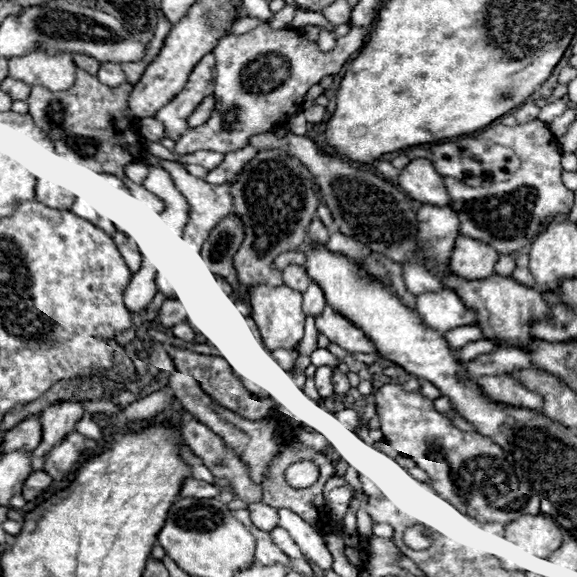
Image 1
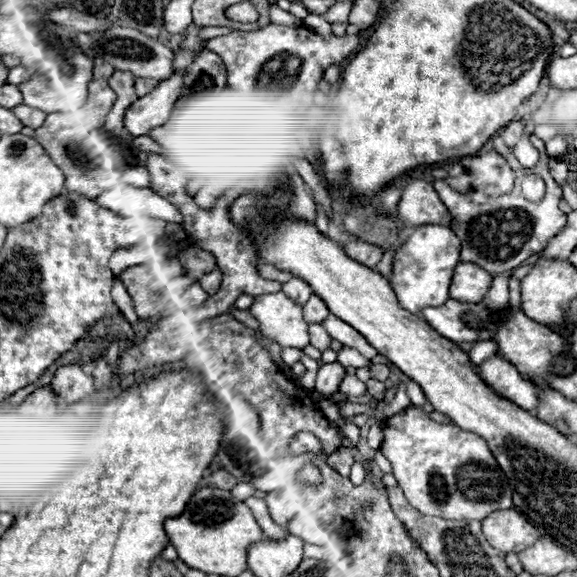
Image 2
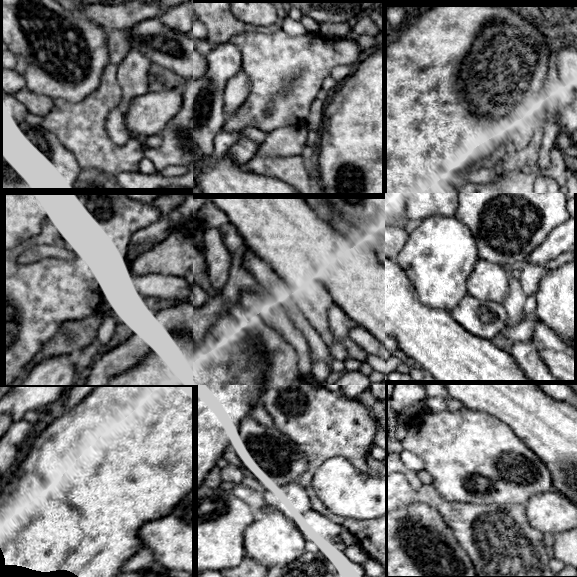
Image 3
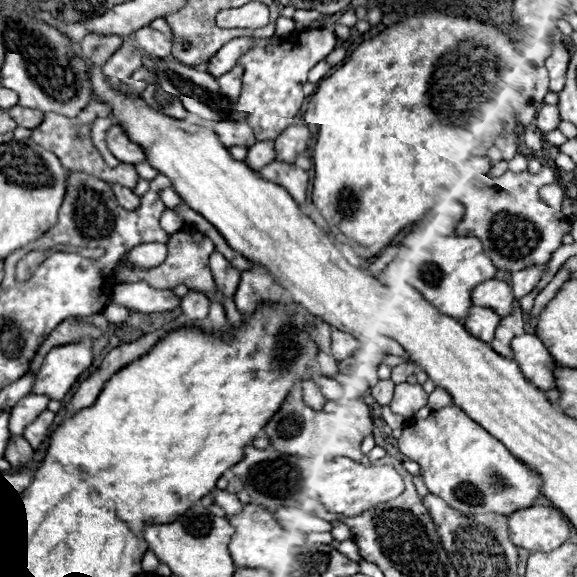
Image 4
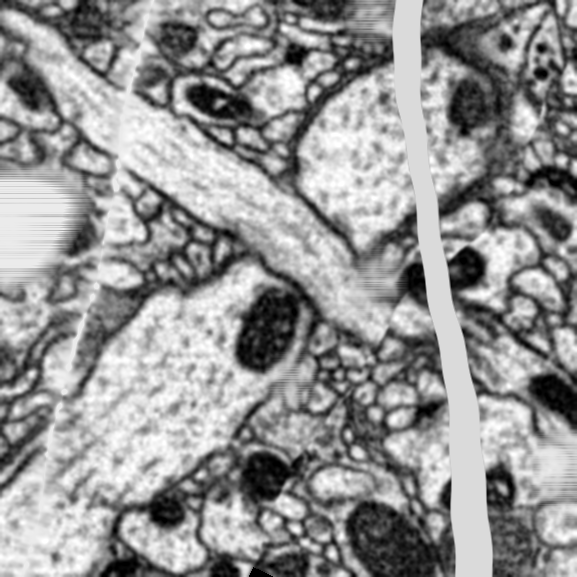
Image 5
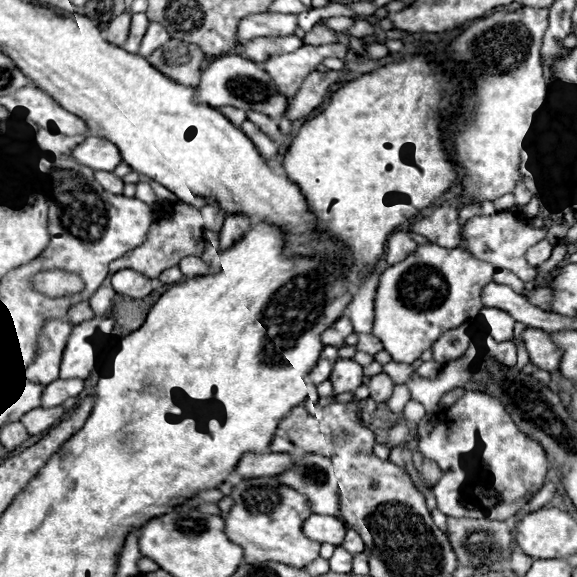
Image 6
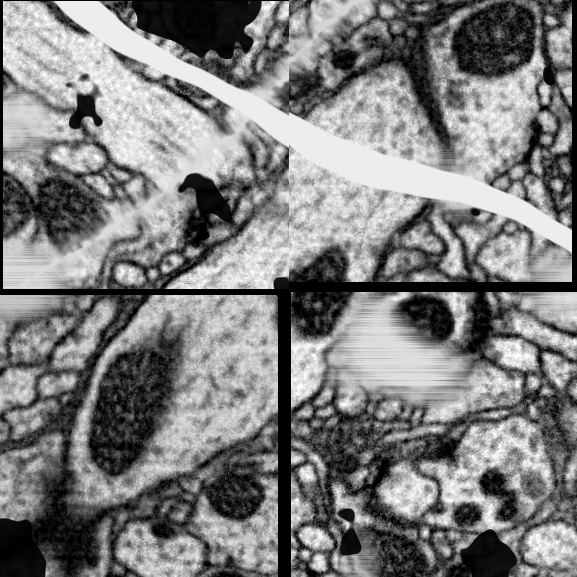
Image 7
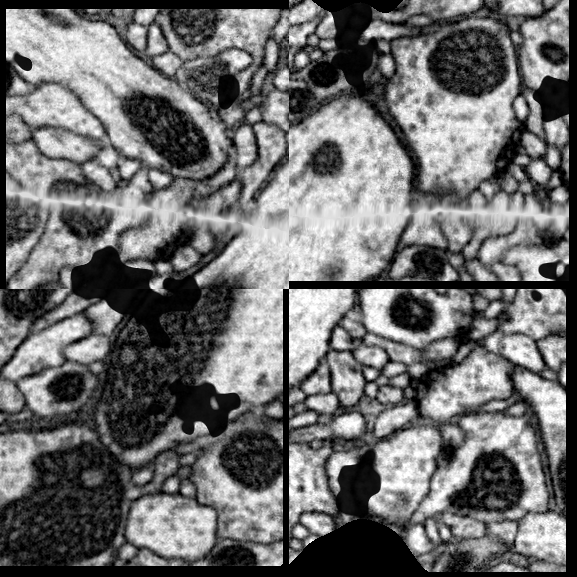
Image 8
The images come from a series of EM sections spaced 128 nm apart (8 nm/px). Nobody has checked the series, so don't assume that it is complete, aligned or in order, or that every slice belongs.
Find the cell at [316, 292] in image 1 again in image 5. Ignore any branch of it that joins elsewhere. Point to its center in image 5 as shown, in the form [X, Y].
[324, 338]

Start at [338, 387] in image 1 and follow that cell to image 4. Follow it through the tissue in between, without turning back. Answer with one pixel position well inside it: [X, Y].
[383, 392]

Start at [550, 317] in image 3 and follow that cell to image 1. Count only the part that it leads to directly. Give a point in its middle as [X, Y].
[560, 252]

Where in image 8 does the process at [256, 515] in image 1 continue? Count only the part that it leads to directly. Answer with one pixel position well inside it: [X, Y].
[322, 525]

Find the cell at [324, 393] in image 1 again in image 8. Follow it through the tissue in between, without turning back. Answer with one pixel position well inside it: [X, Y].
[346, 379]

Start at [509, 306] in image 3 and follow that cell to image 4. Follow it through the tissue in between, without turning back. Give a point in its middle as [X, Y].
[511, 327]

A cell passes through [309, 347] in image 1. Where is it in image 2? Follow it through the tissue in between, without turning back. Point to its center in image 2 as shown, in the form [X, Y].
[318, 338]

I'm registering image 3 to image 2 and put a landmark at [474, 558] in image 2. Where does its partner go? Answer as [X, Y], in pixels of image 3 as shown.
[510, 540]

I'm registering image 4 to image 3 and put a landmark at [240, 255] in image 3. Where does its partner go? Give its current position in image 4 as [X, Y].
[242, 274]

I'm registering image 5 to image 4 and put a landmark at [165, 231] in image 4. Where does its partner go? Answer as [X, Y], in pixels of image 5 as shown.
[138, 222]

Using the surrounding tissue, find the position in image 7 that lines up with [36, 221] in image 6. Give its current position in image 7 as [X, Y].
[29, 230]

